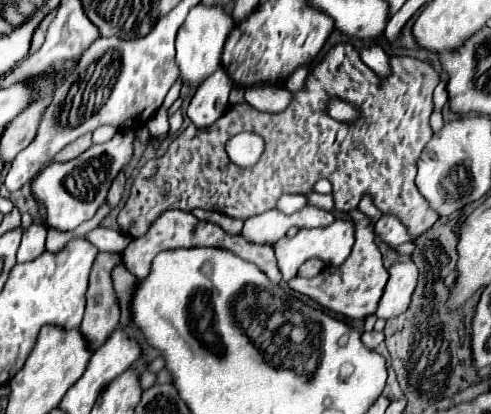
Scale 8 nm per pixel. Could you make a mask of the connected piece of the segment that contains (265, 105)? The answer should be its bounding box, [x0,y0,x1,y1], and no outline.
[245,85,291,111]

